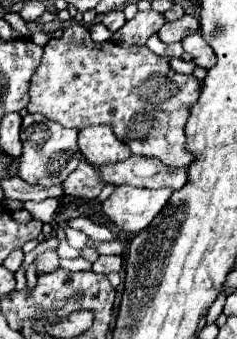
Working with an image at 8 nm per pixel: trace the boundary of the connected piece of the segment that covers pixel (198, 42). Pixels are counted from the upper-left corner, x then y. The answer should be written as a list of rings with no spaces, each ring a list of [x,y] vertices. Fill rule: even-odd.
[[[193,33],[193,35],[187,35],[183,41],[181,41],[183,49],[193,57],[193,63],[197,67],[203,67],[203,69],[209,69],[213,67],[215,63],[215,55],[213,55],[213,49],[203,41],[203,37],[199,33]]]

